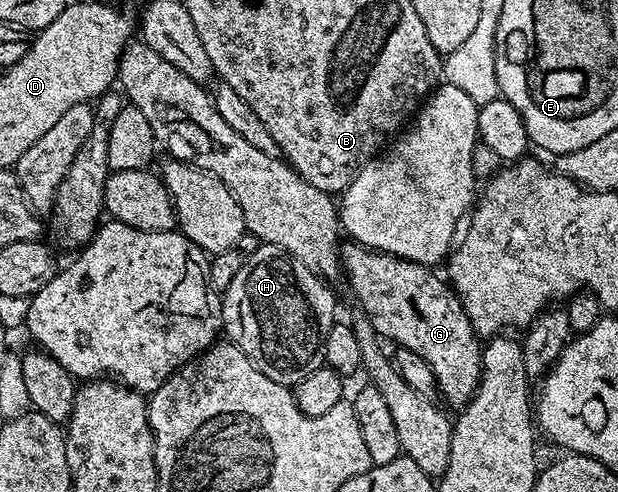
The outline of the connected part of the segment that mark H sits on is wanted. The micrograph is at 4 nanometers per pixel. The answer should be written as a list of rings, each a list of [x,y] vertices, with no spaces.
[[[261,244],[253,254],[245,258],[238,276],[230,280],[230,288],[223,291],[220,316],[222,330],[227,341],[233,342],[249,360],[270,380],[292,388],[306,375],[324,366],[324,341],[332,323],[337,321],[336,298],[327,290],[325,279],[321,278],[302,260],[277,246]]]

